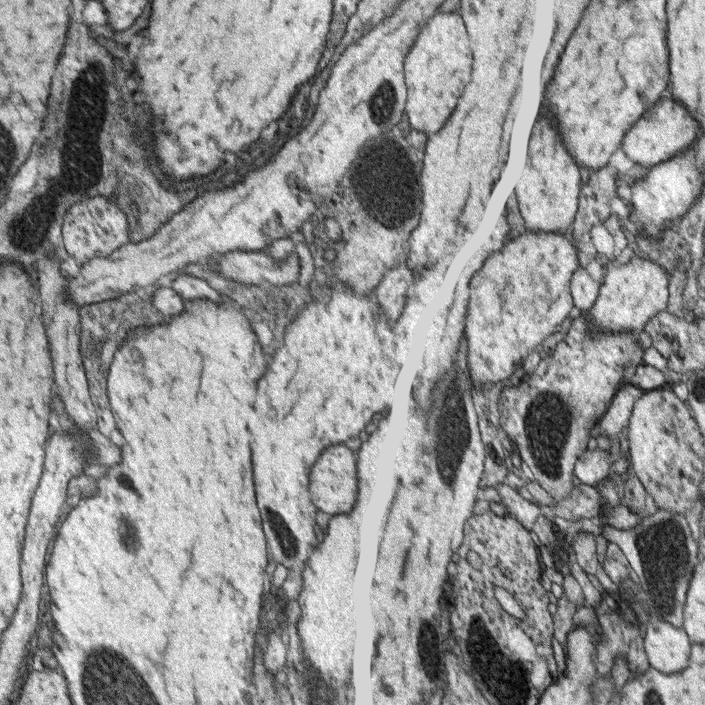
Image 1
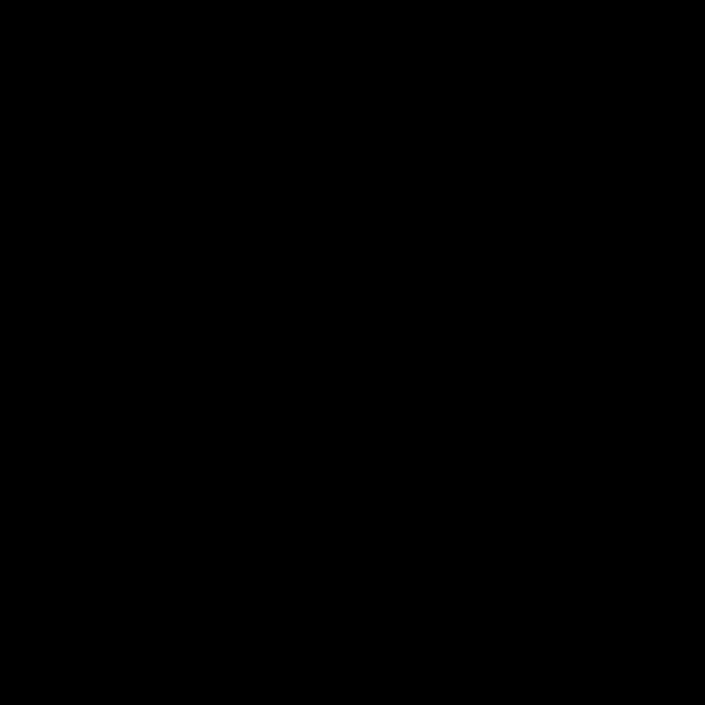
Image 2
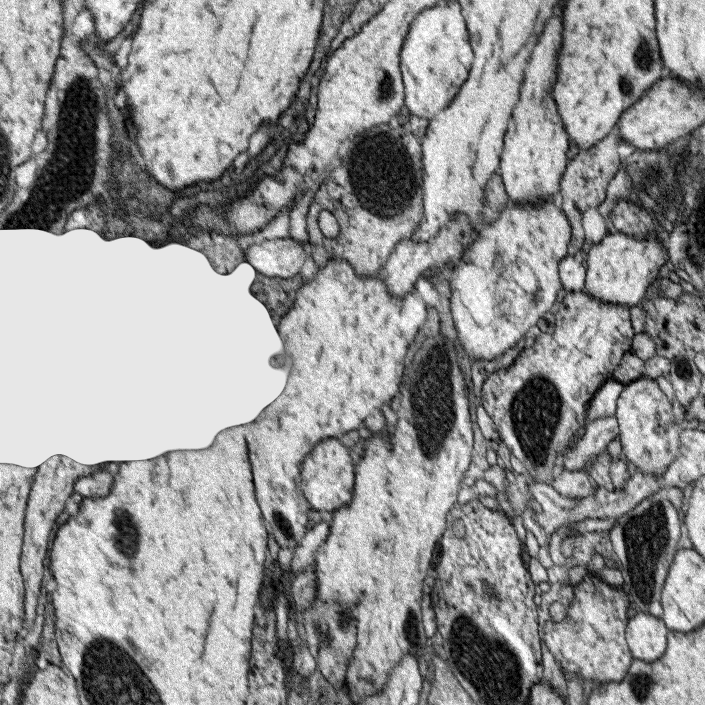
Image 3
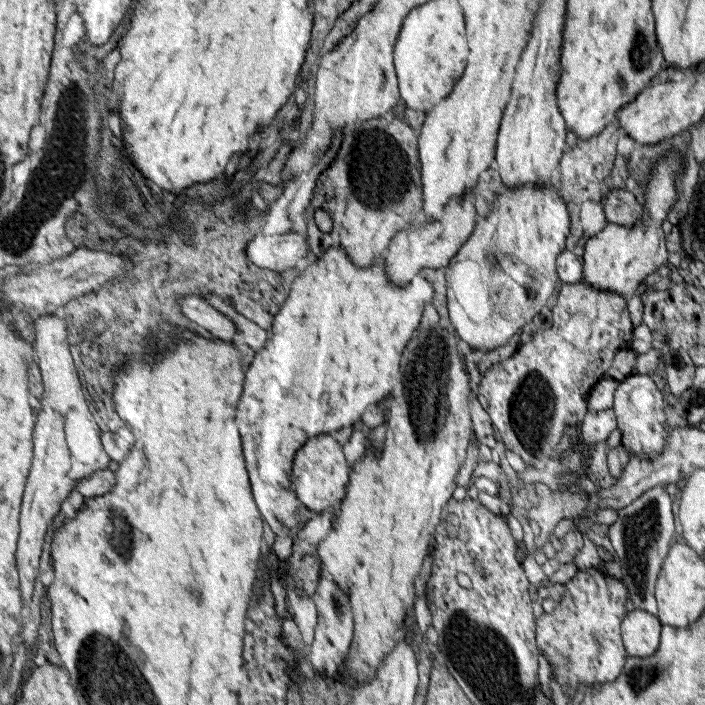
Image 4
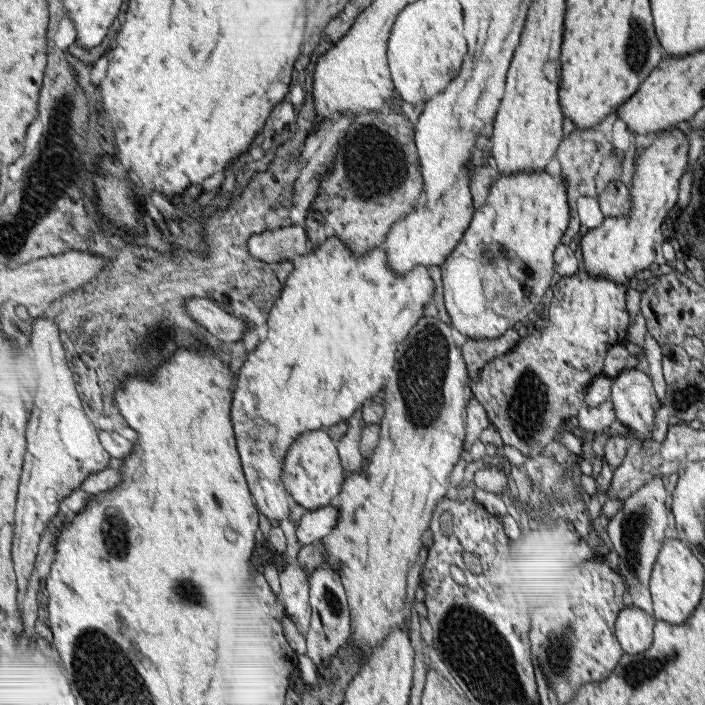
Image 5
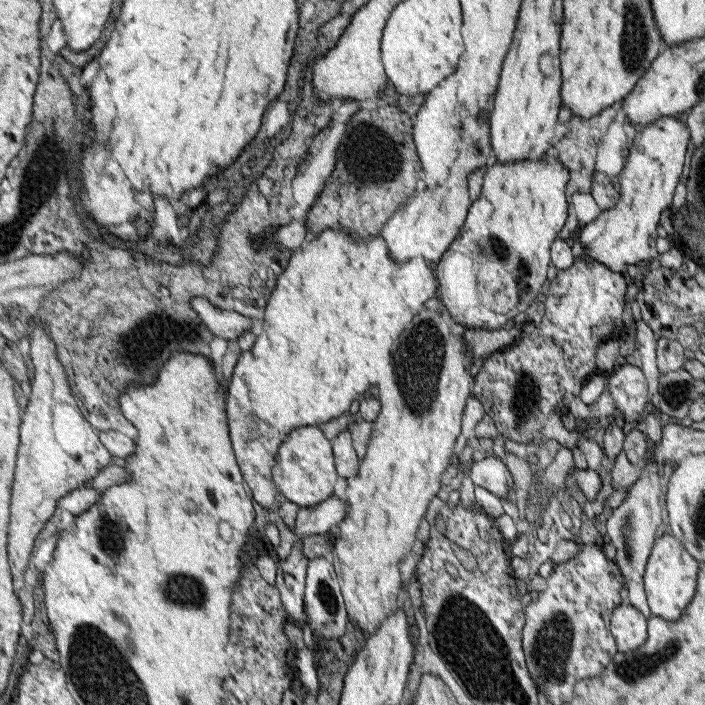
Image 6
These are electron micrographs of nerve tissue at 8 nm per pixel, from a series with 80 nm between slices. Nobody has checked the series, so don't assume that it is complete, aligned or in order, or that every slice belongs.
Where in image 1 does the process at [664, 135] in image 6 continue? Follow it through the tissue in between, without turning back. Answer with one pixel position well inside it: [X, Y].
[631, 294]

